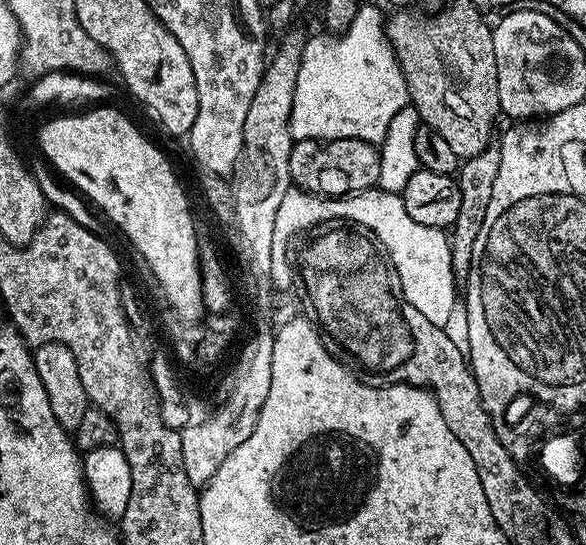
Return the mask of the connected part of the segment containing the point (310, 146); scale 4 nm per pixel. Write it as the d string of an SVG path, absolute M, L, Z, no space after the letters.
M352 138L328 142L301 140L295 142L289 152L291 180L298 189L322 194L324 198L342 198L349 194L357 194L360 190L372 189L377 184L379 153L374 143Z

